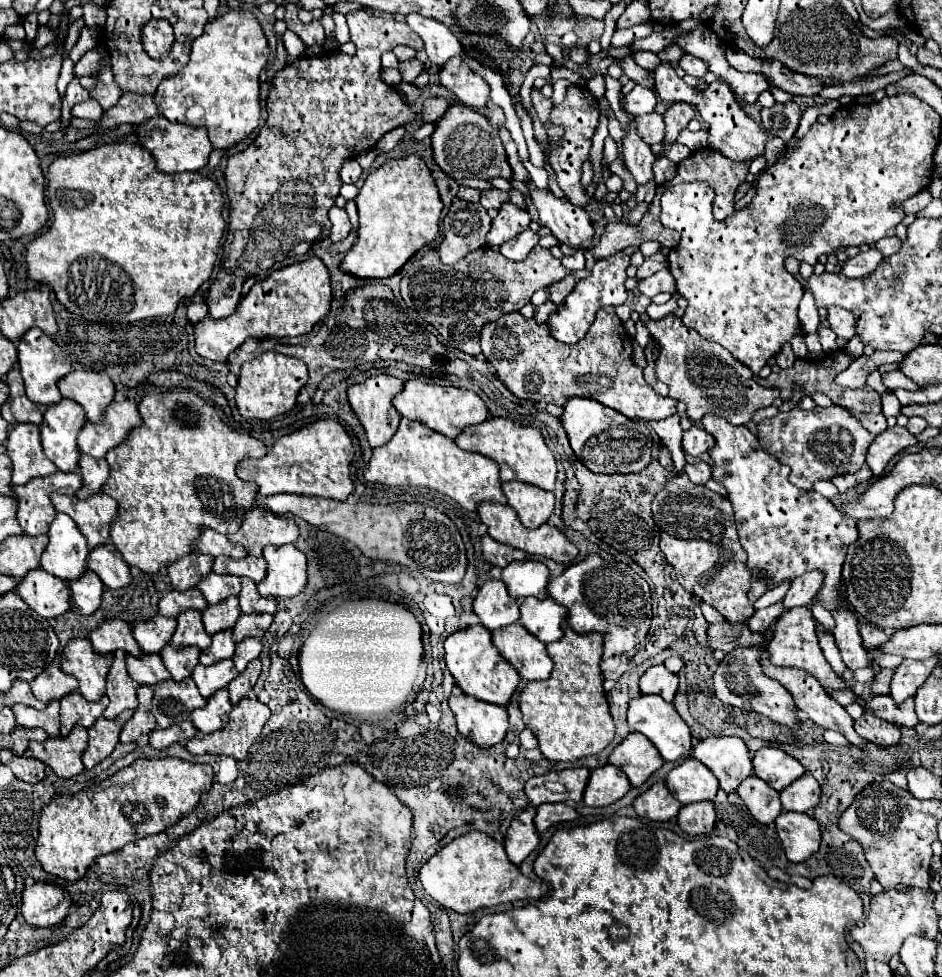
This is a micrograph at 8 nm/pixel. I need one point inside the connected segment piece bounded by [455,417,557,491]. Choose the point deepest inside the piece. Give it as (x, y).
(522, 455)

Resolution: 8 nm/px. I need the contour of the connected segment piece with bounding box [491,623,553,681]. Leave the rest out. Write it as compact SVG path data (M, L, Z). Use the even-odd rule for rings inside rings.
M513 623L509 627L493 631L491 635L495 649L509 661L511 667L515 667L521 679L537 681L549 677L553 661L549 659L545 645L537 641L529 631L525 631L525 627Z

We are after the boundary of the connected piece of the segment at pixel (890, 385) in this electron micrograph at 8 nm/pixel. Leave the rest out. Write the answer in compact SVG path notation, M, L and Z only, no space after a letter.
M895 369L895 371L891 371L891 373L885 373L883 375L883 383L885 383L885 387L889 389L889 391L895 391L895 389L911 389L911 391L917 391L919 389L919 385L917 383L913 383L901 369Z

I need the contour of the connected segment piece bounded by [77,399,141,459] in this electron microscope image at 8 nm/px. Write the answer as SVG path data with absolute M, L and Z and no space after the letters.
M131 399L113 401L105 409L101 423L87 421L85 427L81 427L81 435L77 435L77 447L85 455L101 459L111 447L123 441L131 427L137 425L141 425L141 417L137 415L137 403Z

